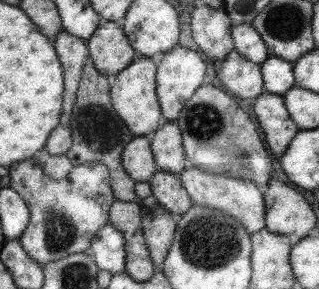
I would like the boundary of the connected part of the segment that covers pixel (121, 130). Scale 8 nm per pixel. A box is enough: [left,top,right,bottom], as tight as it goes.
[65,61,137,202]

